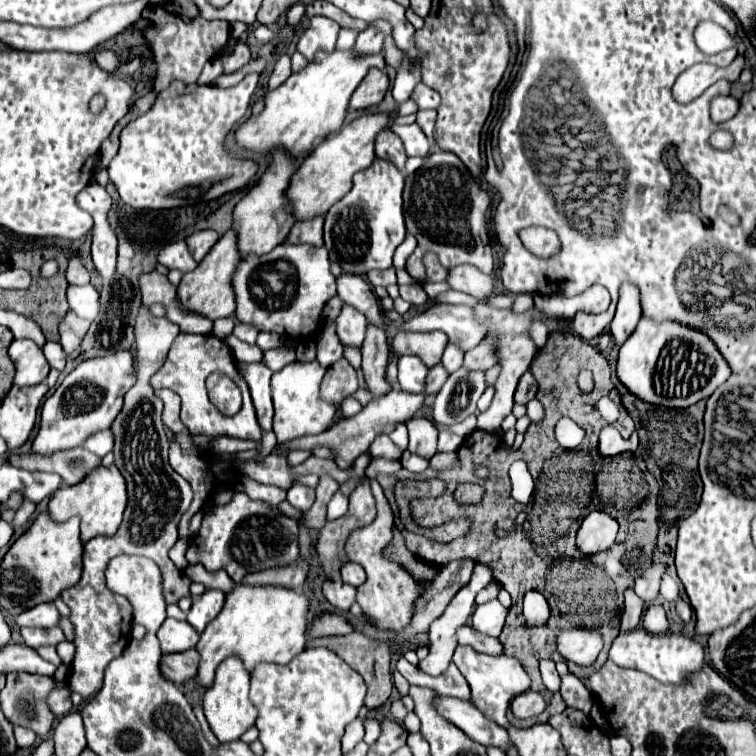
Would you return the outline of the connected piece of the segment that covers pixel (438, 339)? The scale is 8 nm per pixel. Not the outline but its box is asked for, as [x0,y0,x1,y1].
[391,331,448,368]

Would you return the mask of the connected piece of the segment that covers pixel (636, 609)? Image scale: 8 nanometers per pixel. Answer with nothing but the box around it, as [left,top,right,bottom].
[620,590,644,632]

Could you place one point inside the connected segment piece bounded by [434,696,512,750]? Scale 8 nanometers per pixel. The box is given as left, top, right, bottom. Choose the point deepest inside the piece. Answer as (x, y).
(461, 713)

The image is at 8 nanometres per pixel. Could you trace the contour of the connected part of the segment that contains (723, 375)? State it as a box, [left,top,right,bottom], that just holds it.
[616,318,730,408]

